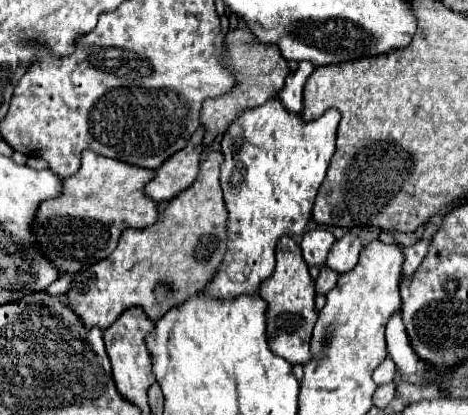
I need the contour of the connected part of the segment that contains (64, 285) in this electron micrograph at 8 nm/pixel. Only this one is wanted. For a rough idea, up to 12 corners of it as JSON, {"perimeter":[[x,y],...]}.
{"perimeter":[[63,274],[49,286],[51,296],[69,289],[72,276]]}

